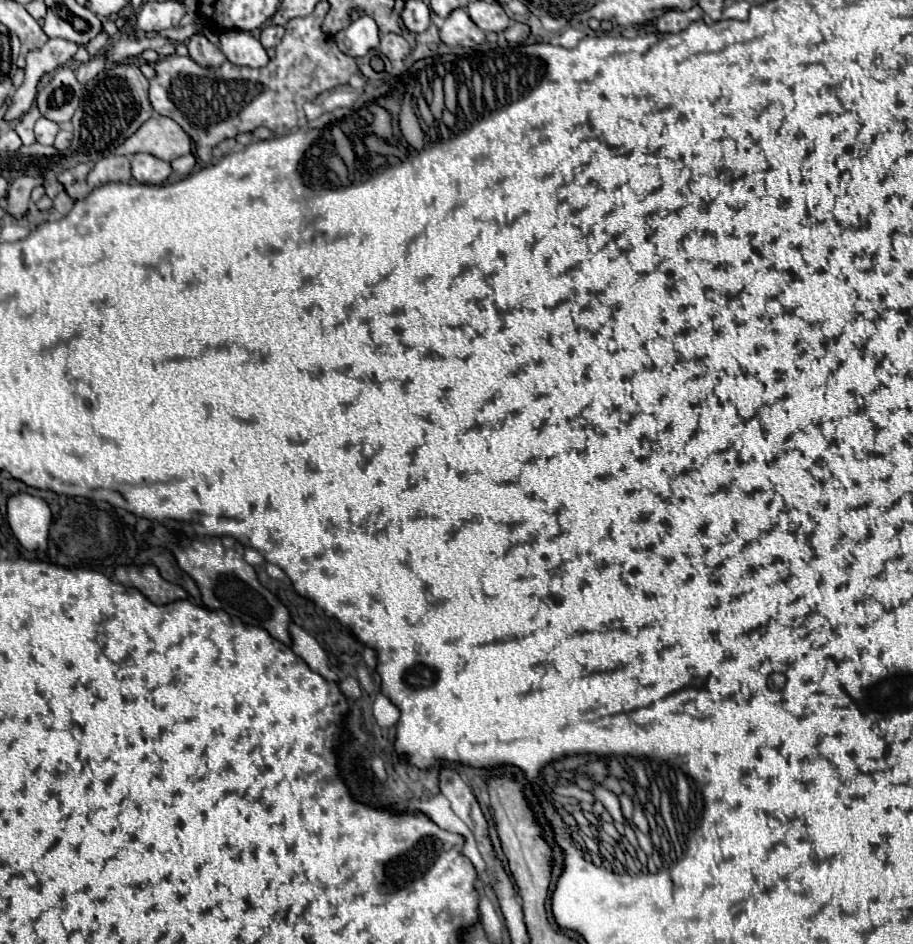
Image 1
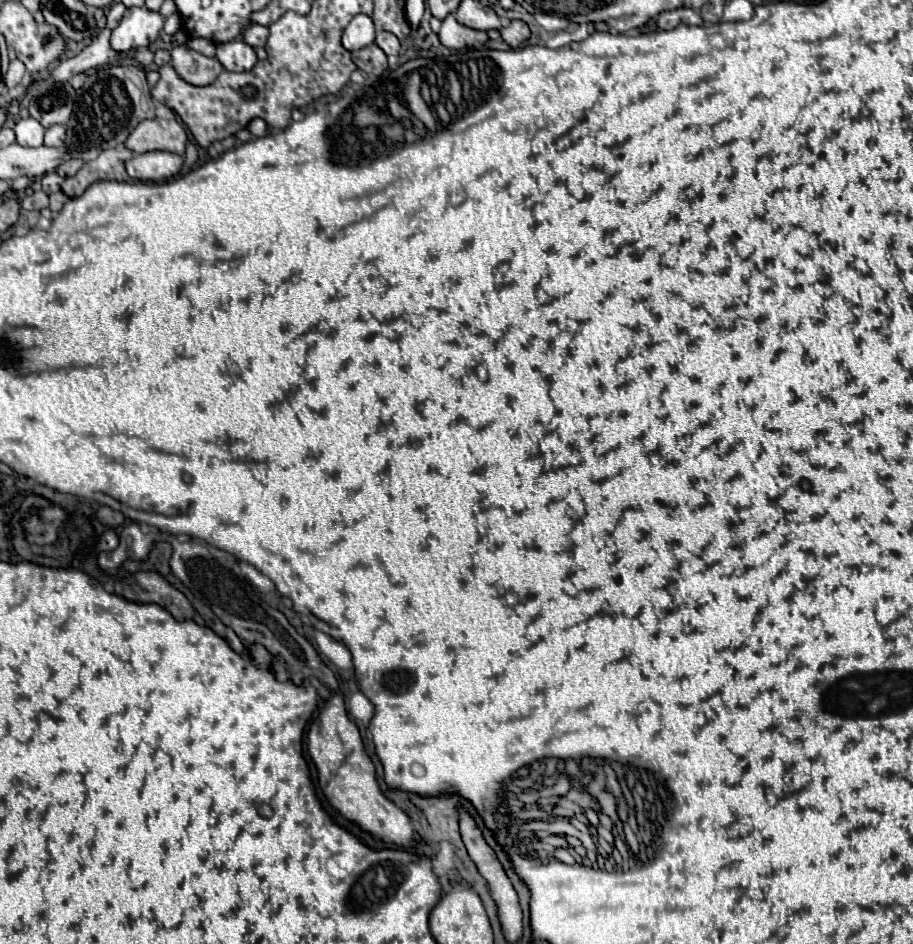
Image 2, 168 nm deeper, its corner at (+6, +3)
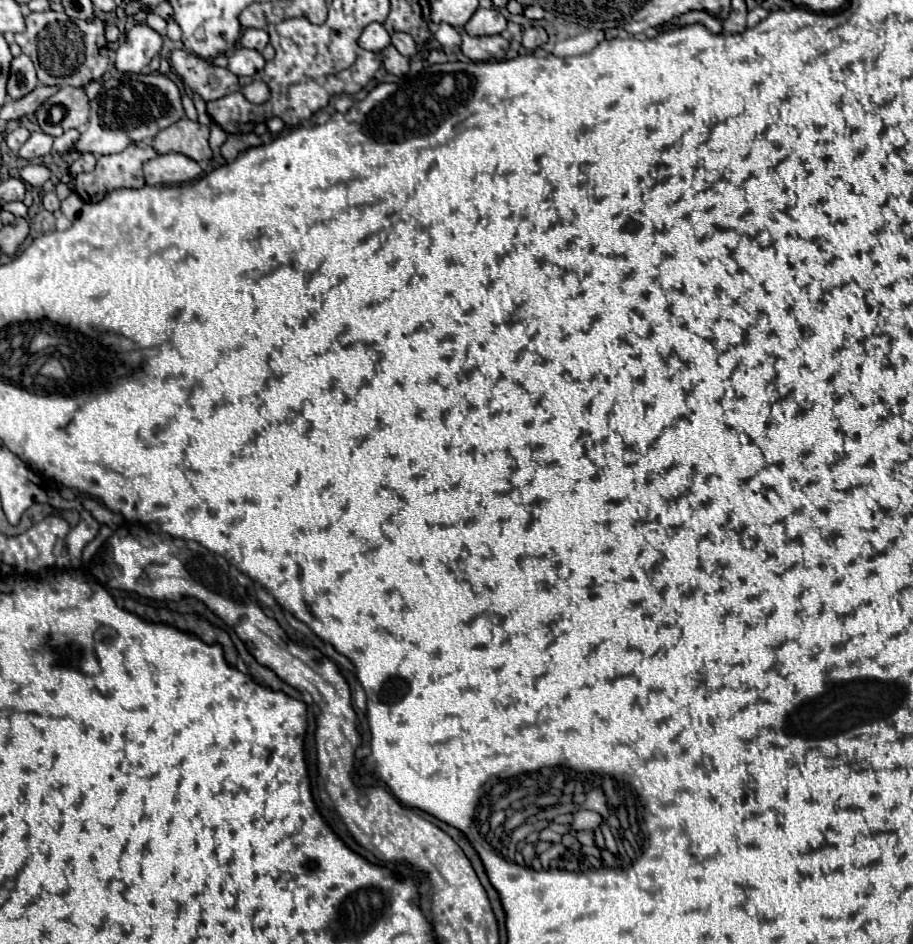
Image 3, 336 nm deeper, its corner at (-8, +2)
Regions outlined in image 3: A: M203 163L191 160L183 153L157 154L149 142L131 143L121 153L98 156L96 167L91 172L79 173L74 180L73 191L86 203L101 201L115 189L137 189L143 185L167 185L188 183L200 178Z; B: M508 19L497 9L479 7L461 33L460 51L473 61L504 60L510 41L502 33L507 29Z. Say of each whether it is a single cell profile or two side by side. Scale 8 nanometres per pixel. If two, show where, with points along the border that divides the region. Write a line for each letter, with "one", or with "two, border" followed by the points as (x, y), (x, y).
A: two, border (157, 154), (152, 158), (148, 158), (141, 166), (143, 179), (146, 183)
B: two, border (463, 30), (472, 36), (501, 34)

